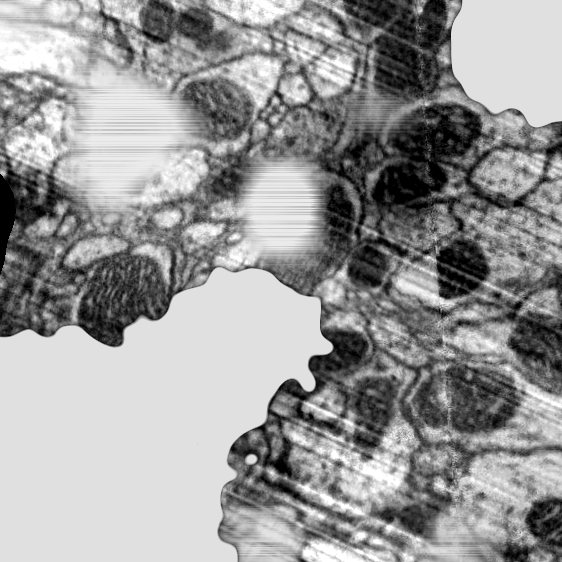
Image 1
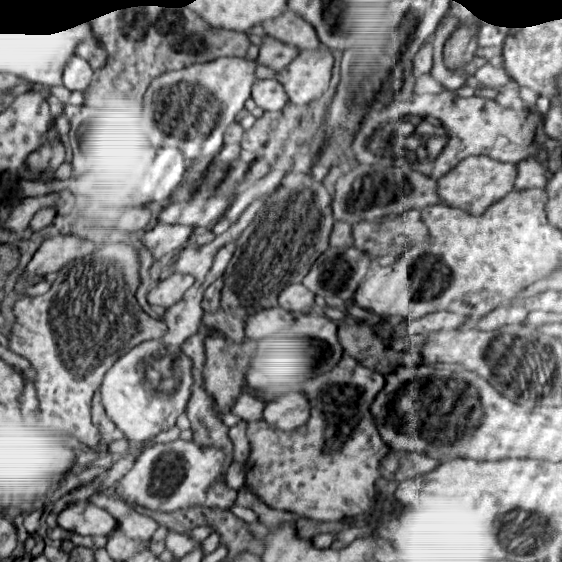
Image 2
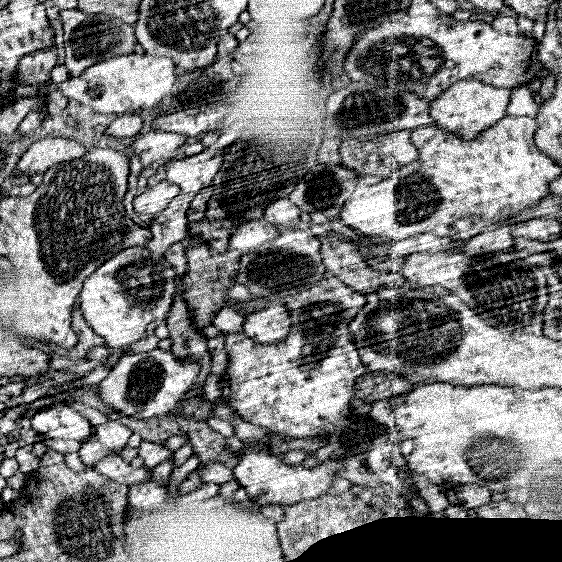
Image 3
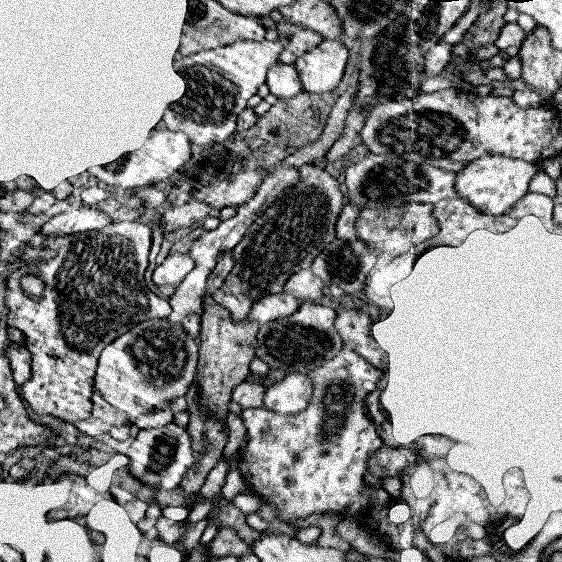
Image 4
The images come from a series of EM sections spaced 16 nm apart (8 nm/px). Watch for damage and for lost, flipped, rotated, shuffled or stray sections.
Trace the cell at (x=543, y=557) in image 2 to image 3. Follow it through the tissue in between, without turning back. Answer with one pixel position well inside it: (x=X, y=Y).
(x=497, y=437)

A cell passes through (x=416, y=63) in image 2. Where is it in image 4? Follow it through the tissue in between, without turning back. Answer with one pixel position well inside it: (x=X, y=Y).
(x=435, y=61)

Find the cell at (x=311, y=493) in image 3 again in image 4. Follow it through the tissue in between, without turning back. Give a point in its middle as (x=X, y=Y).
(x=284, y=561)

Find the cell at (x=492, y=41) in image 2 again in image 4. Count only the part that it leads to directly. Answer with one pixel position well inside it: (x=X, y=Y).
(x=512, y=35)

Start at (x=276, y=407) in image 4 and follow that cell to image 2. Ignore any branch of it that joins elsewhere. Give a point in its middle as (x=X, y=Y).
(x=289, y=412)

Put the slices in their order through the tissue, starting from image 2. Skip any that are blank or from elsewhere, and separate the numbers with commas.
2, 3, 1, 4

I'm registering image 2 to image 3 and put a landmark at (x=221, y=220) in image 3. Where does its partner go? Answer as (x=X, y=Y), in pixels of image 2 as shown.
(x=236, y=308)

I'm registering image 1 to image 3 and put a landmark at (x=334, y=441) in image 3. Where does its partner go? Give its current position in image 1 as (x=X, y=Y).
(x=397, y=517)

